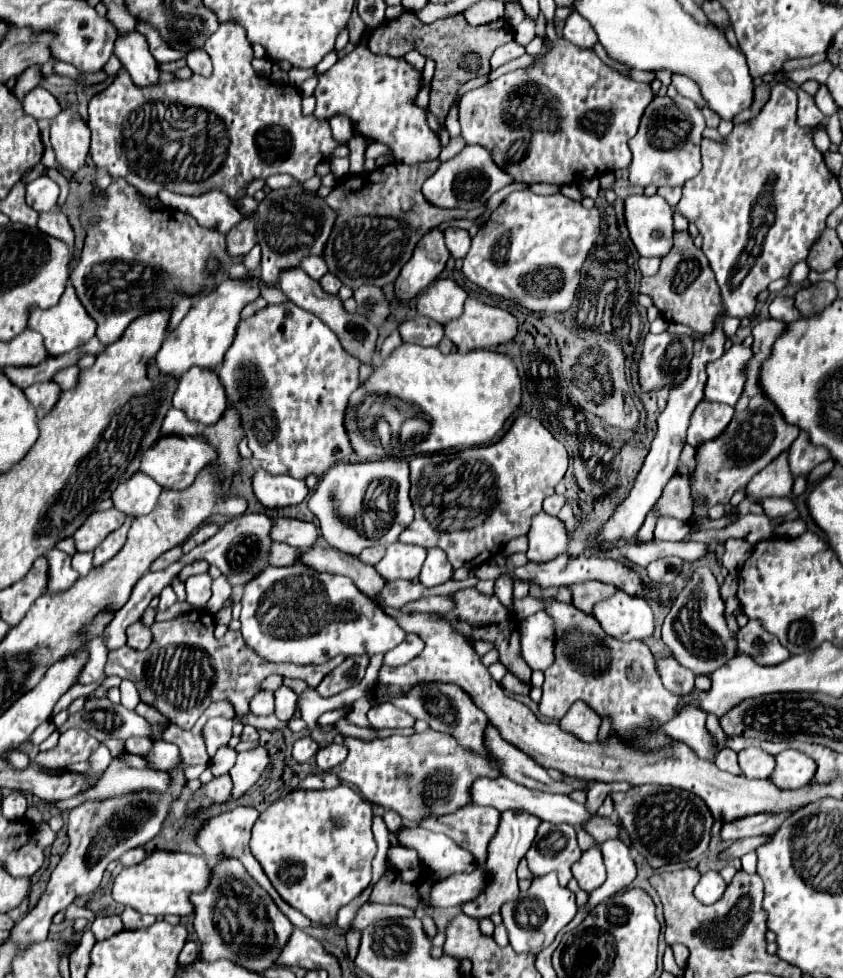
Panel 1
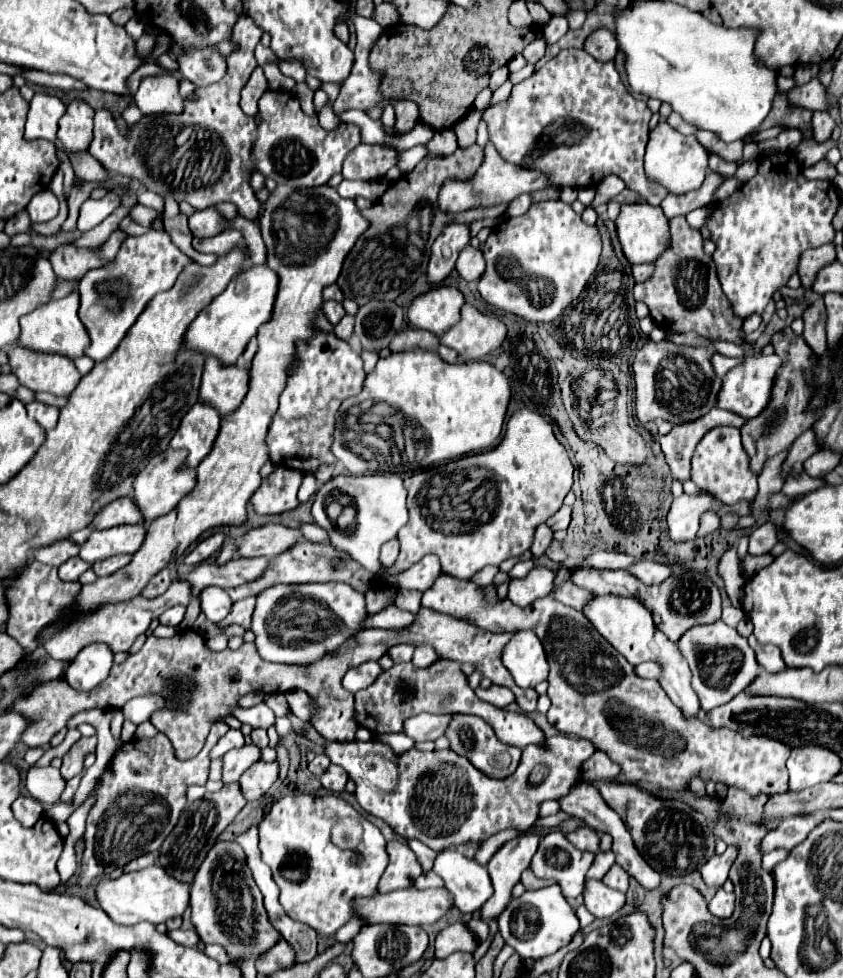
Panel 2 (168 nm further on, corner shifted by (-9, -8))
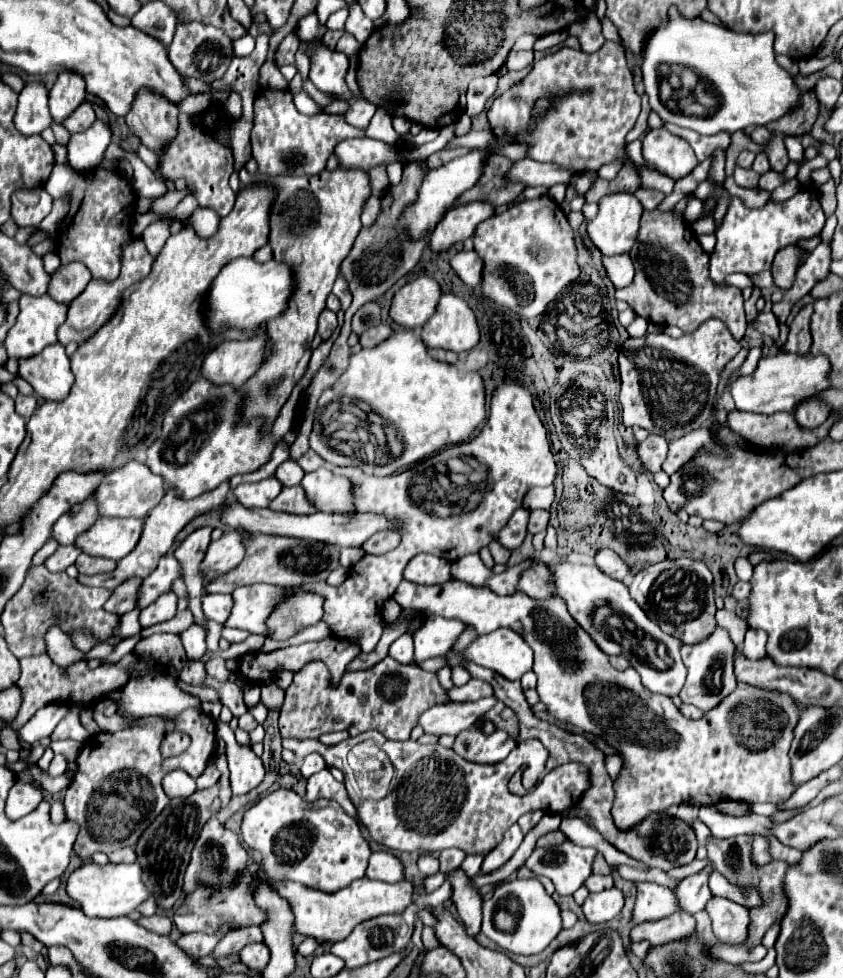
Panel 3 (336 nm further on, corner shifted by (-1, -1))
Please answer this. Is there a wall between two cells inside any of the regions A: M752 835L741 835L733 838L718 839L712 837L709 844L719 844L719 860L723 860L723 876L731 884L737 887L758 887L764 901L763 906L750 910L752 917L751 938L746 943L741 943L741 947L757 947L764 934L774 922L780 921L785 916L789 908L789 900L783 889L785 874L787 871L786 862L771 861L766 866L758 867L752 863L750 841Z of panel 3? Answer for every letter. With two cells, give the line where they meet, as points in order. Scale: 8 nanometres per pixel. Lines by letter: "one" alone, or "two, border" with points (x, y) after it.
A: one

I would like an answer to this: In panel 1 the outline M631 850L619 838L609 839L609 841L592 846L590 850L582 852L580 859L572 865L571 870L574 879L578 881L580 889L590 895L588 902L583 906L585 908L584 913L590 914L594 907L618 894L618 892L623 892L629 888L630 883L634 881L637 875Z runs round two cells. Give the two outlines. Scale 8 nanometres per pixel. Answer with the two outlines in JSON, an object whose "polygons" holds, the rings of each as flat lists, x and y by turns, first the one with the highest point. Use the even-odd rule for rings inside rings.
{"polygons":[[[619,838,609,839,598,846,602,852,607,878,603,885,589,893,588,902,583,906,586,914,590,914,594,907,606,899,627,890,637,875,636,864,631,856,632,849,622,843]],[[598,845,582,852,580,859,572,865,571,870,580,889,588,894,603,885,607,878,602,852]]]}

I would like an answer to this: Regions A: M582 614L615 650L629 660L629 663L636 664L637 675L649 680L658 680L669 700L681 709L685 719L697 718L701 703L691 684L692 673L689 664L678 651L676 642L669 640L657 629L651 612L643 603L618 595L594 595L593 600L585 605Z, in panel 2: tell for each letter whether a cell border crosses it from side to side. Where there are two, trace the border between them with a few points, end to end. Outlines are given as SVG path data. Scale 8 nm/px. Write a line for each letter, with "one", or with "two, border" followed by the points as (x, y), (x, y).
A: two, border (636, 664), (646, 660), (656, 661), (662, 668), (662, 673), (658, 680)

